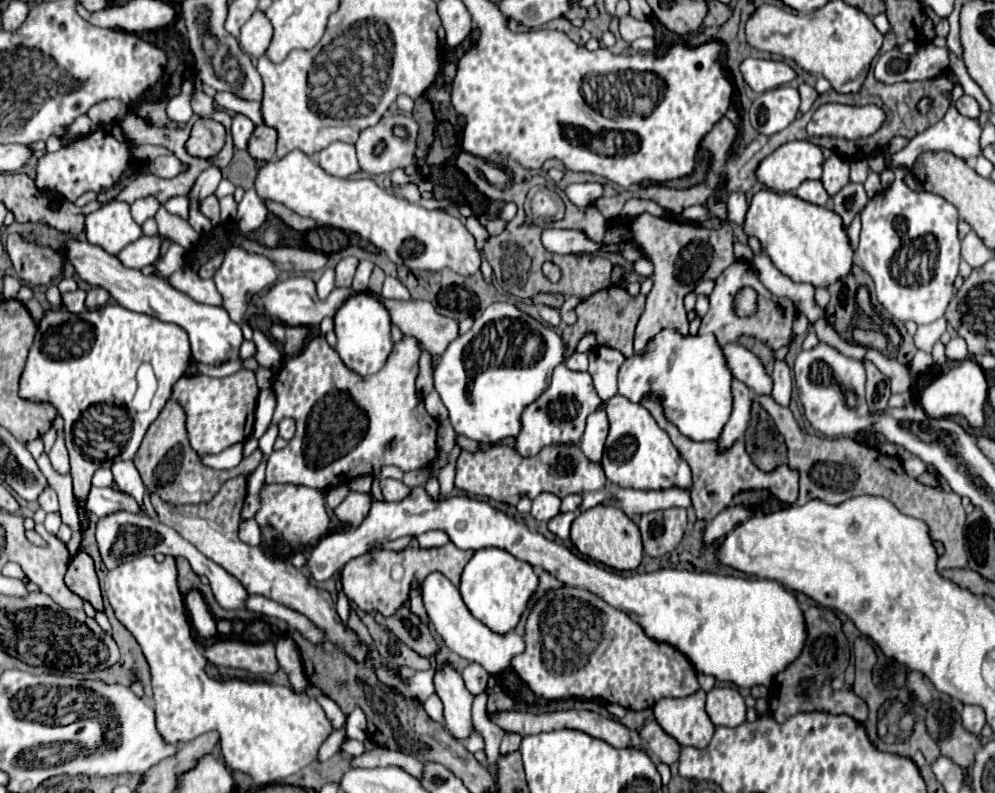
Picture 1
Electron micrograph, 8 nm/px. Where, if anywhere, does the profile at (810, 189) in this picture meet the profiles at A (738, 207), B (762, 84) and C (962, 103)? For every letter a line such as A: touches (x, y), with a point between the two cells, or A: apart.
A: apart
B: apart
C: apart

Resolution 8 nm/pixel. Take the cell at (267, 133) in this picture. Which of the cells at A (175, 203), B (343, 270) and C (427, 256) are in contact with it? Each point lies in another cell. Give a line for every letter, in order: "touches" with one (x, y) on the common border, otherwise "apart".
A: apart
B: apart
C: touches (266, 161)

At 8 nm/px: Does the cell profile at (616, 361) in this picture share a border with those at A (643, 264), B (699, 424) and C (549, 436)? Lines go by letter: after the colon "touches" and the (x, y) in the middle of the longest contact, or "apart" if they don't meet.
A: apart
B: touches (618, 373)
C: touches (594, 386)

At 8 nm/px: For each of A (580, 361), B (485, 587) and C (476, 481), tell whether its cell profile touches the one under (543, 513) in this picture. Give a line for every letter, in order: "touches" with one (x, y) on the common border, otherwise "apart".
A: apart
B: apart
C: touches (547, 491)

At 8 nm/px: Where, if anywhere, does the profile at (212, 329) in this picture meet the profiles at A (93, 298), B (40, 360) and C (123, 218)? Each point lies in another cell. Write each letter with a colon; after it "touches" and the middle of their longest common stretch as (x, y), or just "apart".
A: touches (104, 288)
B: touches (161, 321)
C: touches (101, 248)

